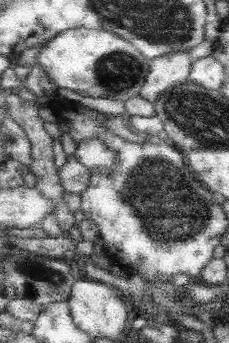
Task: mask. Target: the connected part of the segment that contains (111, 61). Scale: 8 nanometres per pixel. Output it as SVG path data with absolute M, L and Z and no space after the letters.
M72 28L50 39L37 59L46 76L58 87L83 96L128 100L140 96L151 62L128 39L104 29Z

